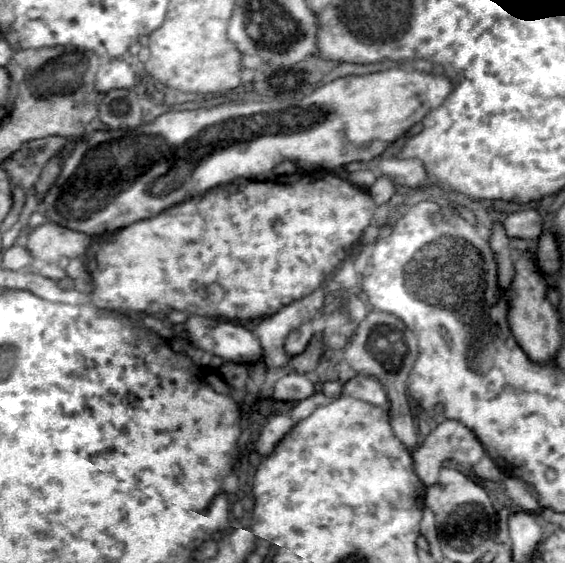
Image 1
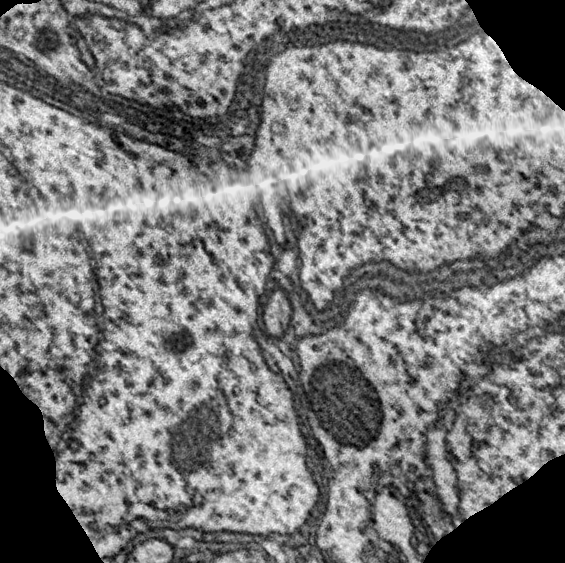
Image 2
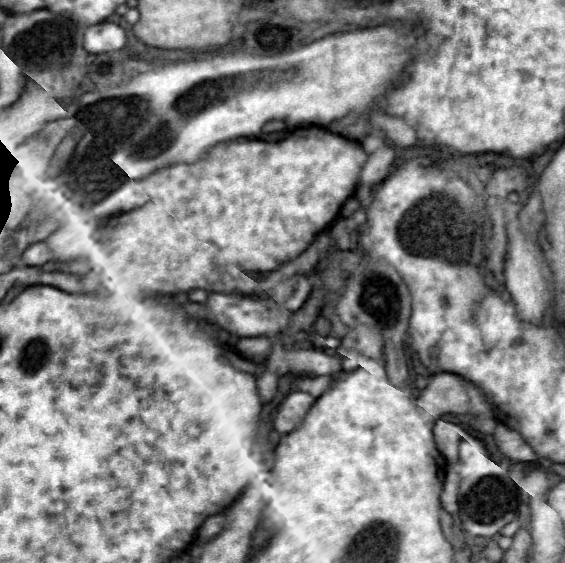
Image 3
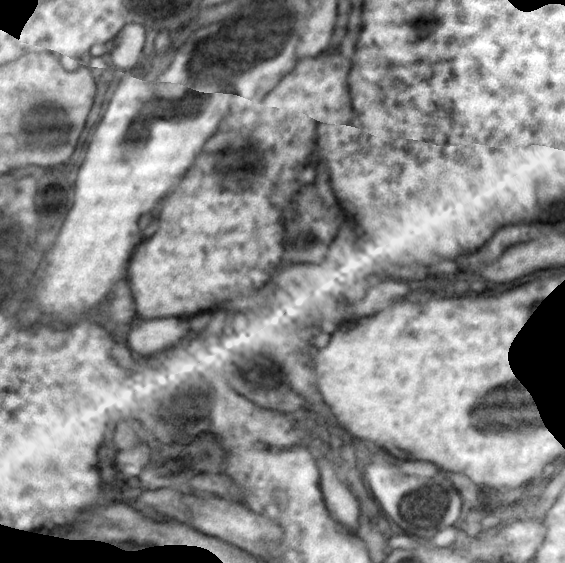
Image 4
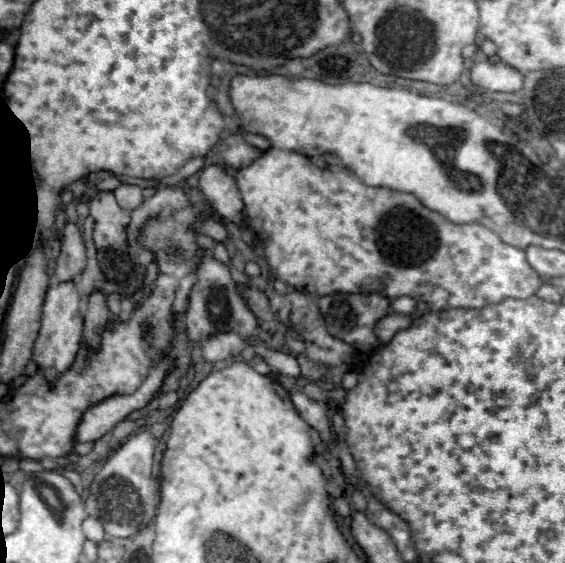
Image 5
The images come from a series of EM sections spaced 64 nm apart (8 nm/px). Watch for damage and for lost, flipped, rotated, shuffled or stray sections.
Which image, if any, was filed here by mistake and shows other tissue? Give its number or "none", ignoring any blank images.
2

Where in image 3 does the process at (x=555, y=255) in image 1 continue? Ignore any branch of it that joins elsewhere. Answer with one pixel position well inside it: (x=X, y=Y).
(x=532, y=218)

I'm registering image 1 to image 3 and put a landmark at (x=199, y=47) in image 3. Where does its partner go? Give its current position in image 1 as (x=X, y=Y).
(x=210, y=88)

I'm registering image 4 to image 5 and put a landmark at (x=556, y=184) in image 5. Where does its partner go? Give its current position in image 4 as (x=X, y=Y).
(x=245, y=11)

